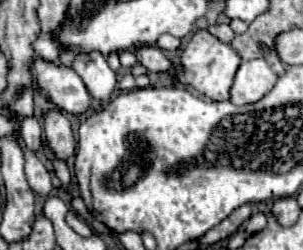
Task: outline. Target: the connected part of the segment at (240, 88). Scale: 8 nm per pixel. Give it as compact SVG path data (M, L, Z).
M265 59L243 61L237 69L229 101L233 105L255 103L273 89L275 81L277 75L273 73L273 69L267 65Z

